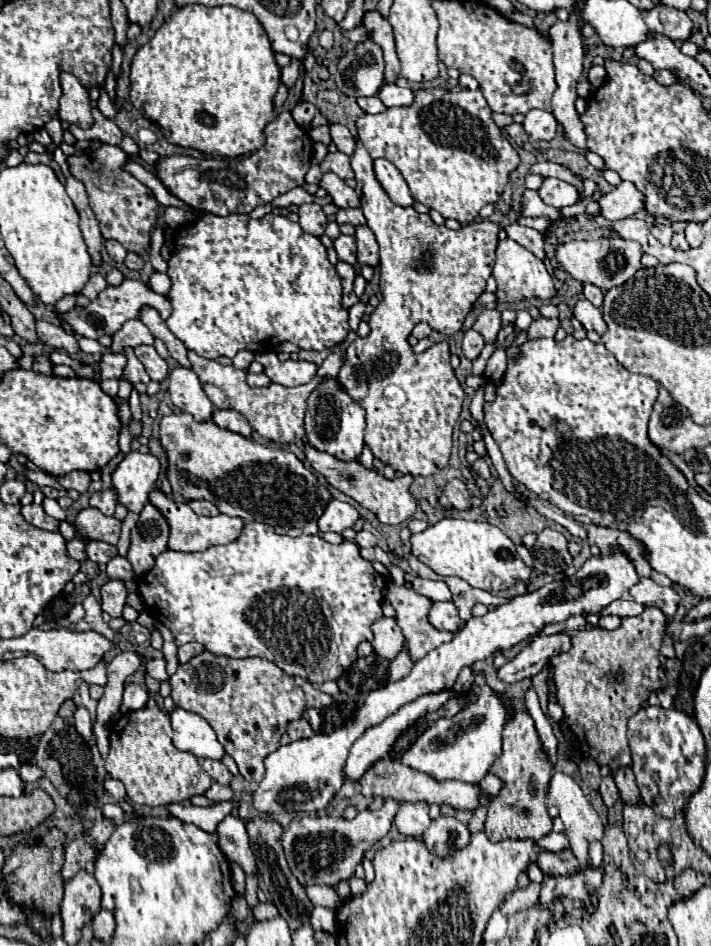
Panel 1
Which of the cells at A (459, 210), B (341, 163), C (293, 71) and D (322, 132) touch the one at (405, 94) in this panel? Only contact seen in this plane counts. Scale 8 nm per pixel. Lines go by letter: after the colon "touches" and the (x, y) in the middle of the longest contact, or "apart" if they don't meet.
A: touches (403, 105)
B: apart
C: apart
D: apart

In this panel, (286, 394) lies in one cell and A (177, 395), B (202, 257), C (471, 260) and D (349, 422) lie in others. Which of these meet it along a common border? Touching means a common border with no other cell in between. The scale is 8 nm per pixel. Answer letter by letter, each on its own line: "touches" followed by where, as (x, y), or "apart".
A: touches (197, 375)
B: touches (201, 355)
C: touches (341, 364)
D: touches (306, 402)

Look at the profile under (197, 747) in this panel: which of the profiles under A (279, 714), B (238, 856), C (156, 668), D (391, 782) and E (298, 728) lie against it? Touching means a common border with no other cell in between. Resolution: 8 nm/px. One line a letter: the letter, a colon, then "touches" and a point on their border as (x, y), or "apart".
A: touches (207, 723)
B: apart
C: apart
D: apart
E: apart

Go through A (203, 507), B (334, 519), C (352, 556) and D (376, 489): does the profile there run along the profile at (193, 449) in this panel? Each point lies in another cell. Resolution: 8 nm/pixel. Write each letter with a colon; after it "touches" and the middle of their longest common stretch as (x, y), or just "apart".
A: touches (207, 501)
B: touches (324, 509)
C: touches (260, 522)
D: touches (311, 470)

